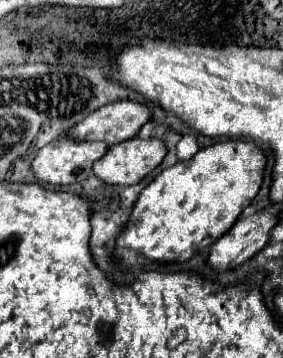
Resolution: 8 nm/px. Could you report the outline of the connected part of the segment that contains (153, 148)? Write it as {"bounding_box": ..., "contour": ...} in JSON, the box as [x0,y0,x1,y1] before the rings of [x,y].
{"bounding_box":[95,138,167,186],"contour":[[[131,138],[115,144],[95,162],[95,176],[107,184],[131,186],[155,170],[167,154],[165,142],[159,138]]]}

